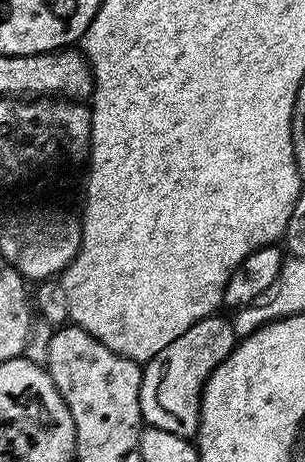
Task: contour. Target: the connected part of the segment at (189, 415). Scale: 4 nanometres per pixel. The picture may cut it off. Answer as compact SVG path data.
M215 315L200 319L180 339L168 343L160 355L145 362L140 387L142 420L151 429L172 431L172 435L190 439L198 432L202 392L216 367L234 349L234 323L229 316Z

